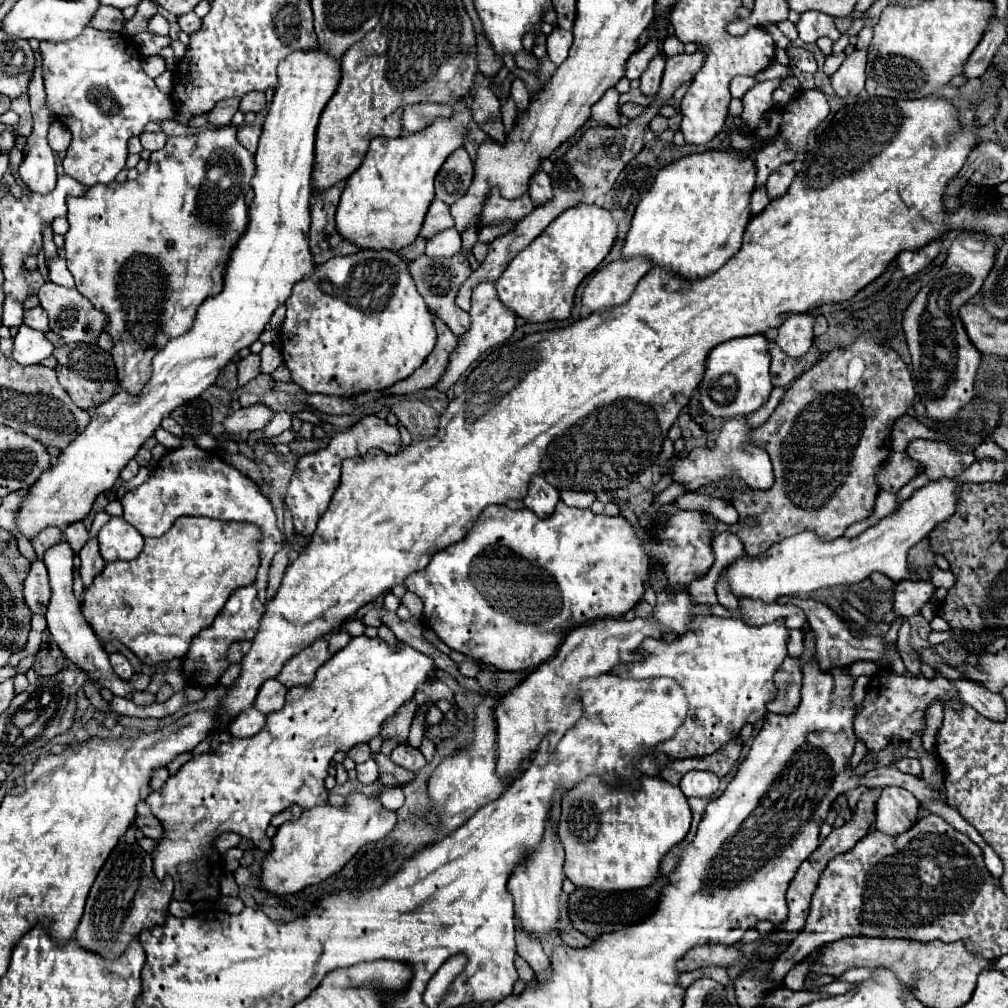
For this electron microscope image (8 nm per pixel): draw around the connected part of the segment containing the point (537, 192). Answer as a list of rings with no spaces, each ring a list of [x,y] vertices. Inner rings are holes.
[[[538,170],[534,176],[530,176],[530,198],[542,206],[552,198],[552,188],[550,188],[550,178],[544,170]]]

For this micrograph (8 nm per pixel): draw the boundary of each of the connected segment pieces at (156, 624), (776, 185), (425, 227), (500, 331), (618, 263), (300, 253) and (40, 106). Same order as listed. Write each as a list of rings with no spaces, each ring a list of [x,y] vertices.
[[[178,518],[172,528],[160,538],[146,538],[138,558],[128,562],[108,562],[84,592],[82,614],[92,630],[102,640],[120,640],[144,664],[160,664],[180,658],[188,652],[192,638],[210,626],[226,600],[238,586],[248,586],[256,580],[260,566],[262,534],[250,522],[220,522],[214,518]]]
[[[792,164],[780,166],[776,172],[770,174],[770,178],[768,178],[768,182],[766,182],[768,198],[770,198],[770,200],[782,198],[782,196],[788,192],[792,180],[794,180],[794,168],[792,168]]]
[[[434,200],[428,208],[428,214],[426,214],[426,220],[422,224],[420,236],[422,238],[432,238],[434,234],[438,234],[438,232],[442,232],[450,226],[454,226],[454,220],[450,216],[448,206],[442,200]]]
[[[482,282],[482,284],[478,284],[478,286],[474,288],[474,292],[472,292],[472,310],[470,310],[470,316],[472,316],[472,326],[470,326],[470,330],[468,330],[464,336],[458,338],[458,348],[456,348],[456,352],[450,356],[450,364],[448,364],[444,376],[442,376],[440,382],[436,384],[438,390],[448,390],[448,388],[458,380],[458,376],[460,376],[482,352],[486,352],[486,350],[492,348],[494,344],[506,342],[506,340],[512,336],[512,332],[514,332],[514,328],[516,328],[516,318],[518,318],[518,316],[514,314],[514,310],[508,310],[508,308],[500,302],[498,292],[496,292],[496,282]]]
[[[614,260],[592,276],[582,294],[582,306],[592,312],[622,306],[634,292],[640,278],[650,270],[646,260]]]
[[[320,48],[308,52],[294,52],[278,66],[278,88],[264,120],[258,152],[256,152],[256,174],[252,178],[254,200],[250,204],[250,222],[246,234],[238,240],[232,250],[226,274],[224,288],[218,296],[208,298],[198,308],[192,330],[186,334],[172,338],[166,348],[162,348],[152,360],[152,374],[140,394],[118,392],[106,404],[94,408],[92,420],[86,430],[76,436],[74,442],[68,444],[66,450],[60,452],[58,462],[42,472],[36,484],[32,484],[28,498],[22,502],[18,512],[18,530],[32,538],[46,526],[62,526],[72,524],[76,520],[84,520],[90,512],[98,494],[110,490],[114,482],[120,478],[122,468],[132,460],[140,446],[160,428],[160,422],[170,416],[174,408],[182,402],[198,398],[204,390],[208,390],[224,366],[246,346],[250,346],[262,334],[264,326],[270,322],[272,312],[284,304],[292,292],[292,286],[302,280],[302,276],[310,276],[314,272],[314,262],[310,258],[308,248],[308,228],[310,228],[310,196],[312,196],[312,172],[314,172],[314,138],[318,118],[332,98],[340,82],[340,62],[328,58]]]
[[[36,54],[36,70],[34,76],[30,80],[30,88],[28,88],[28,96],[30,96],[30,108],[32,108],[32,118],[34,118],[34,128],[30,138],[26,140],[26,148],[24,148],[24,160],[20,164],[20,178],[24,180],[24,184],[38,194],[48,194],[54,190],[56,186],[56,158],[54,158],[54,150],[48,144],[48,128],[54,120],[54,112],[50,108],[46,108],[46,92],[44,92],[44,84],[42,84],[42,70],[40,70],[40,56]]]

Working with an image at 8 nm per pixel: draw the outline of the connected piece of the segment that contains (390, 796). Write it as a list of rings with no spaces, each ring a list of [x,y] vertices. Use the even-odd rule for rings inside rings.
[[[394,786],[394,788],[384,790],[384,792],[380,794],[380,802],[382,802],[384,808],[388,808],[388,810],[398,810],[398,808],[402,808],[402,804],[404,804],[404,792],[402,792],[402,788],[400,788],[400,786]]]

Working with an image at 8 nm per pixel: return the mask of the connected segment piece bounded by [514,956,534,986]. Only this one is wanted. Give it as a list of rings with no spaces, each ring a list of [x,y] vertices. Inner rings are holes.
[[[516,956],[514,964],[516,964],[516,970],[518,970],[518,974],[520,974],[520,980],[522,980],[526,986],[532,984],[532,980],[534,980],[534,972],[532,972],[532,968],[526,964],[526,960],[520,958],[520,956]]]

